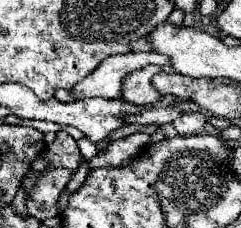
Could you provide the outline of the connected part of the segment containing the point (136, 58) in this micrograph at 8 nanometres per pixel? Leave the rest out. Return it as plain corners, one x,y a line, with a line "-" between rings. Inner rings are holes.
129,52
123,56
105,58
93,74
89,74
83,82
75,84
73,94
77,100
93,98
93,96
119,100
123,92
125,76
149,64
169,66
171,60
167,60
167,56
159,56
157,52

